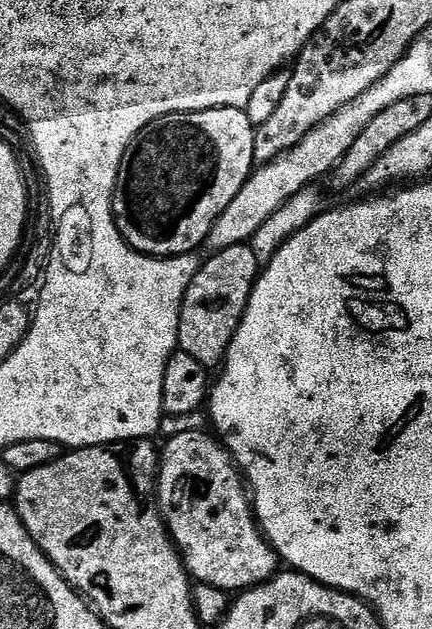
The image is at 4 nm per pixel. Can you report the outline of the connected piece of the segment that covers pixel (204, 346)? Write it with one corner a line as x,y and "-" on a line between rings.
245,242
223,250
213,251
211,258
199,265
192,284
182,301
178,321
178,349
200,360
207,368
214,368
226,356
226,349
236,332
242,313
250,299
250,289
260,273
260,261
253,248

